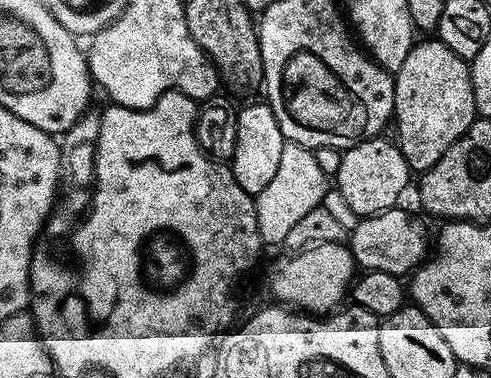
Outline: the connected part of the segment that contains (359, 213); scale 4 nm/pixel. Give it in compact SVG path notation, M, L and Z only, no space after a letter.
M393 139L365 140L342 152L339 172L336 175L338 192L342 200L355 212L355 217L375 216L395 207L412 177L412 170Z

